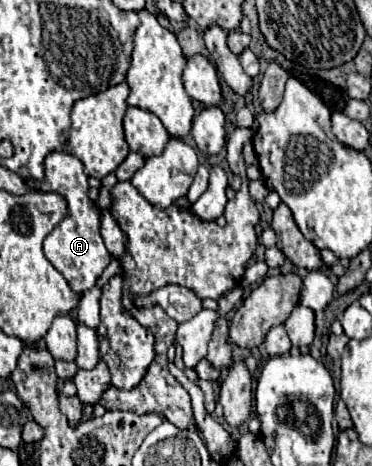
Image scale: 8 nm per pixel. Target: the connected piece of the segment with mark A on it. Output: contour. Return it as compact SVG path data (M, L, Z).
M52 153L46 159L46 179L42 183L30 181L30 187L60 193L68 201L66 219L44 239L44 255L68 279L70 287L82 295L96 283L112 259L100 235L100 209L88 199L88 177L82 161L70 153Z

